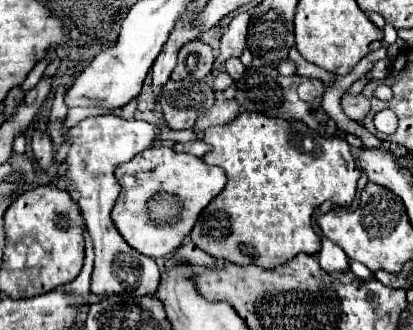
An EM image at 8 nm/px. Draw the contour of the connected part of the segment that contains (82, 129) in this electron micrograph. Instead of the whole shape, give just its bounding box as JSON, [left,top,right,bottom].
[56,116,198,300]

